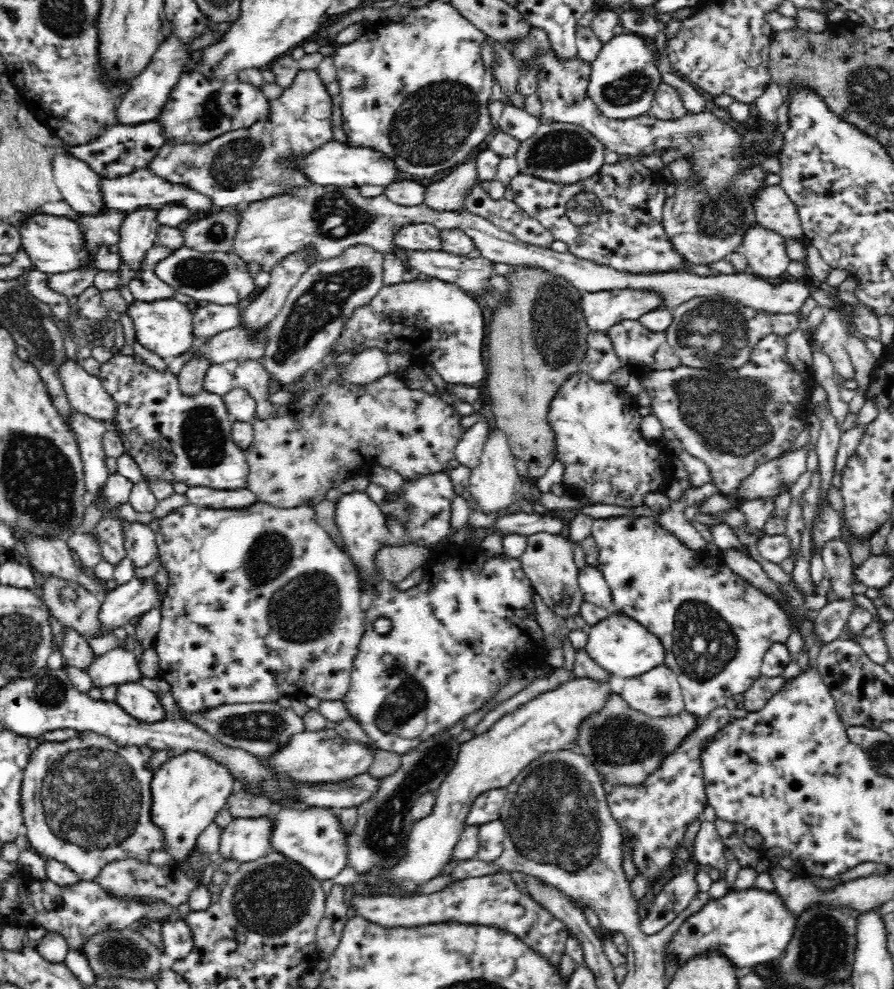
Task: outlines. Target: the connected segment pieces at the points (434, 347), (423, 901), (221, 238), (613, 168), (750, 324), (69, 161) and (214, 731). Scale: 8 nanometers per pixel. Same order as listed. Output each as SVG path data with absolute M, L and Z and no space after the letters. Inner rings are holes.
M430 278L429 281L414 279L382 286L378 294L368 304L362 304L354 310L354 314L344 323L338 340L332 344L336 354L360 354L365 350L378 349L384 355L400 352L414 360L413 364L423 368L430 365L434 372L448 384L466 384L474 387L487 377L487 367L482 358L482 348L486 340L486 320L482 314L482 302L470 296L457 284Z
M495 873L482 877L465 878L431 894L416 892L405 896L390 893L354 894L350 900L356 915L386 928L396 926L424 926L430 922L467 922L499 926L520 937L534 951L544 955L552 965L558 965L565 953L570 929L528 895L524 895L510 875Z
M224 208L218 214L192 221L183 230L184 246L200 252L233 252L240 222L238 210Z
M632 157L620 159L616 163L607 164L590 178L578 182L552 182L531 174L516 174L510 178L508 184L512 187L515 203L532 218L540 221L552 234L554 240L562 240L568 244L570 253L582 260L588 260L598 265L610 266L618 271L638 274L687 272L692 268L672 244L671 238L666 234L663 225L663 206L667 201L664 189L668 183L660 170L650 170ZM580 198L594 198L600 204L598 220L592 222L578 222L574 215L578 210Z
M701 296L670 310L672 324L664 332L681 364L693 369L735 371L750 360L752 347L768 334L786 338L800 329L796 314L772 314L722 296Z
M60 153L52 156L54 184L72 210L84 214L98 214L107 210L100 197L100 175L77 156Z
M148 673L138 681L156 693L160 705L164 709L164 719L172 721L182 719L191 725L198 726L217 742L222 742L231 748L248 751L259 758L268 758L272 752L276 752L278 748L285 746L293 734L305 729L302 717L294 709L281 707L277 702L222 705L206 708L202 712L184 712L176 704L168 682L156 678L154 673Z

